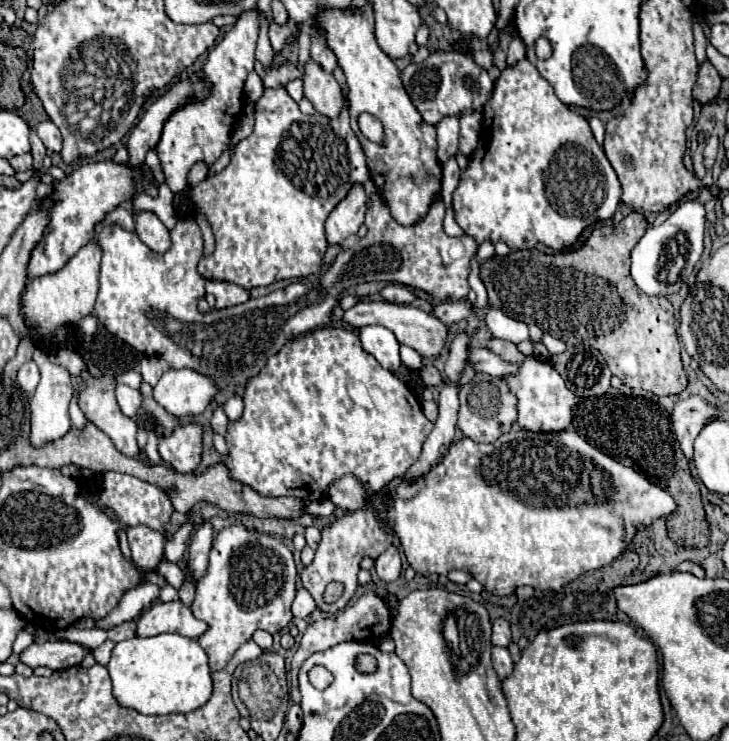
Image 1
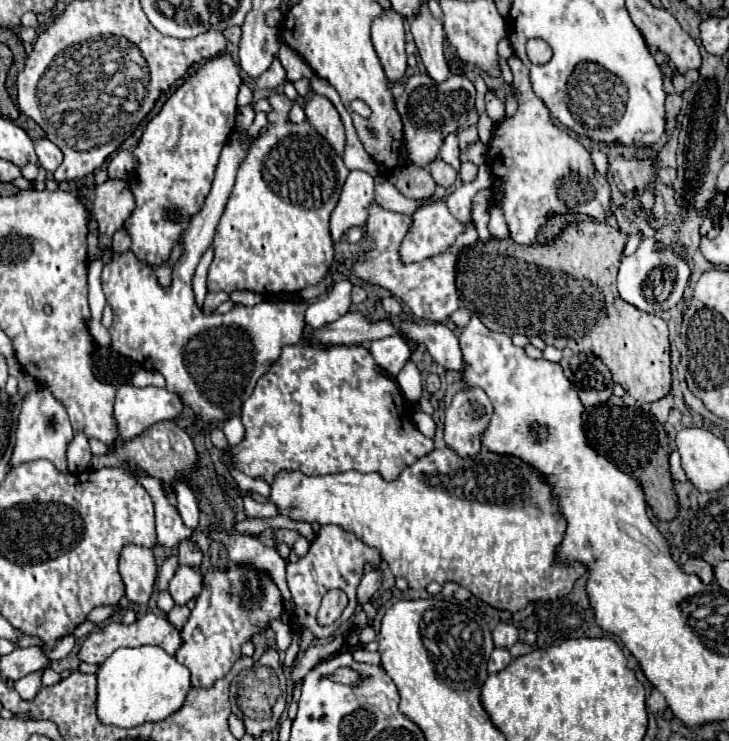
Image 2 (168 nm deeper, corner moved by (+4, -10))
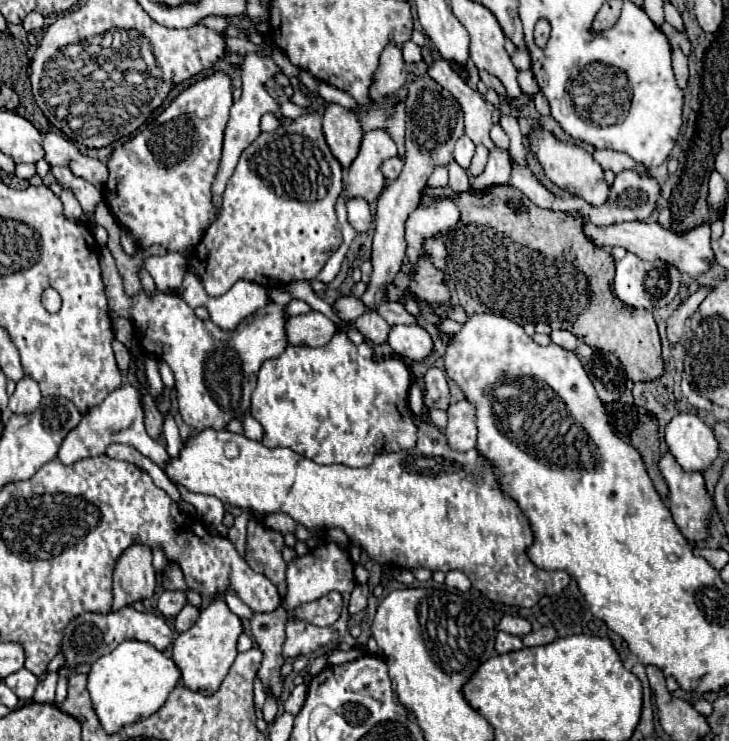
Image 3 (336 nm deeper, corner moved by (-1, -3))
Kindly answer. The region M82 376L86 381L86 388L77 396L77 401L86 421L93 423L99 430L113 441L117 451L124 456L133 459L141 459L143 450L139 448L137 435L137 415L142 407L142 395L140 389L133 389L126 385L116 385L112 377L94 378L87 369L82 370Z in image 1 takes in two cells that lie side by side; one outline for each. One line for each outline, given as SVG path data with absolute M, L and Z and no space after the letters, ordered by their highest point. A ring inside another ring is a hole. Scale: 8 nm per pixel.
M87 369L82 370L82 376L86 381L86 388L80 395L77 396L77 401L82 412L84 412L86 421L93 423L99 430L113 441L117 451L124 456L132 457L133 459L141 459L143 450L139 448L137 435L137 420L124 416L119 409L119 405L115 399L116 384L112 381L112 377L94 378Z
M116 385L115 399L124 416L135 419L142 407L140 389L133 389L126 385Z

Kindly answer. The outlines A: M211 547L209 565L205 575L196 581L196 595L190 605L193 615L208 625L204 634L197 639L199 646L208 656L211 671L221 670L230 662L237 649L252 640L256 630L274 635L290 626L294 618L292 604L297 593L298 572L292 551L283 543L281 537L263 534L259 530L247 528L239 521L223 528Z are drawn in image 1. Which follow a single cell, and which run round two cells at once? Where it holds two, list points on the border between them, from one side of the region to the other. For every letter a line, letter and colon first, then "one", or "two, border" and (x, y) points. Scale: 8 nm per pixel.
A: one

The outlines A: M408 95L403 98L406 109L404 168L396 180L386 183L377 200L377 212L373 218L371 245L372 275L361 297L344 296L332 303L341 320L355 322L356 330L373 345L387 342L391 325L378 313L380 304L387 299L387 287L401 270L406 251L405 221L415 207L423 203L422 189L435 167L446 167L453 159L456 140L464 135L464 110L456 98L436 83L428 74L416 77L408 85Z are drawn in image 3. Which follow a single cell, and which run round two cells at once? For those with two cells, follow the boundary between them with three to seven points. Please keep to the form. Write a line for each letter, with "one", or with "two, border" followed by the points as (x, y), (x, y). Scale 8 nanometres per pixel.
A: two, border (359, 297), (366, 310), (355, 321)

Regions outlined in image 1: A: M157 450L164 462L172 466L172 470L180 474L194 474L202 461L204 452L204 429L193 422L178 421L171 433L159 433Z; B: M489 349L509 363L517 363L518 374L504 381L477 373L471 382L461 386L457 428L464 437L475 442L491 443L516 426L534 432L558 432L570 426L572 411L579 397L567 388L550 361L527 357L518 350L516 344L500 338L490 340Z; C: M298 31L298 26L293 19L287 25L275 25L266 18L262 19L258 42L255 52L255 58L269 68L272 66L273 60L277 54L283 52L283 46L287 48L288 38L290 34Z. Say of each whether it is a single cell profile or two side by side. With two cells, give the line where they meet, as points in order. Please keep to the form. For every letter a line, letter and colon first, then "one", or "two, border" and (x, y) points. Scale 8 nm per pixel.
A: one
B: two, border (506, 381), (505, 383), (517, 401), (517, 425)
C: two, border (270, 22), (267, 32), (270, 45), (276, 54)

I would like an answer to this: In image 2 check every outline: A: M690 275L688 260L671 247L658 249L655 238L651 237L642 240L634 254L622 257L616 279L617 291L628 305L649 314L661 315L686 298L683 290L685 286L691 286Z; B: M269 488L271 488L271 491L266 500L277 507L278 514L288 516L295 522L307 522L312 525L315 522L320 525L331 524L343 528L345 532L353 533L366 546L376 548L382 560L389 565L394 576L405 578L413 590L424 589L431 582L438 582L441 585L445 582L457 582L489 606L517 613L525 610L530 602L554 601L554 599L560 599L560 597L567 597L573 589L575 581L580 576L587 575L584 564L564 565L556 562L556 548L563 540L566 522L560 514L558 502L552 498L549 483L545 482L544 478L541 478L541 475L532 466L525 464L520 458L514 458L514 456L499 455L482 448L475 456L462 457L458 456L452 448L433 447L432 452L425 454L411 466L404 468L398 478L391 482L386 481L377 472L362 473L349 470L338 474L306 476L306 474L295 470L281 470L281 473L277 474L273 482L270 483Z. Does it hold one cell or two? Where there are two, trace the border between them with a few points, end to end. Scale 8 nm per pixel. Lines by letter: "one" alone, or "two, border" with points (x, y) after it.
A: one
B: one

